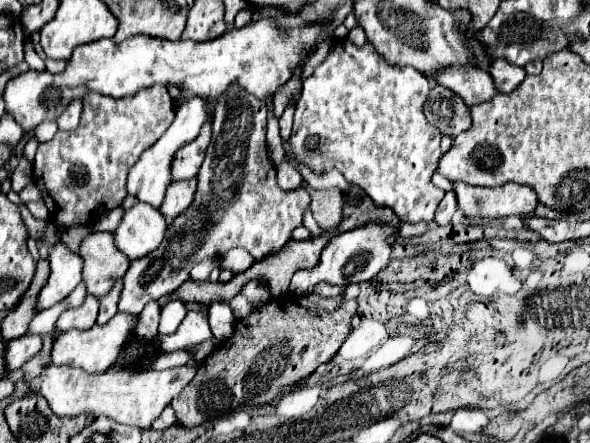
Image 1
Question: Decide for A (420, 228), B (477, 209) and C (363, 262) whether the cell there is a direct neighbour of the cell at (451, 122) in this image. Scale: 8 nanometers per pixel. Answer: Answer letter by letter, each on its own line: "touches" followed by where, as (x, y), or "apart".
A: apart
B: apart
C: apart

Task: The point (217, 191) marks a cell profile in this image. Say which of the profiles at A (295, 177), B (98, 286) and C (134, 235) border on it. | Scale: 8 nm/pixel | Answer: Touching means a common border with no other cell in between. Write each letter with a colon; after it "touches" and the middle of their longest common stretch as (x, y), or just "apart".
A: touches (283, 188)
B: touches (125, 270)
C: touches (155, 248)

